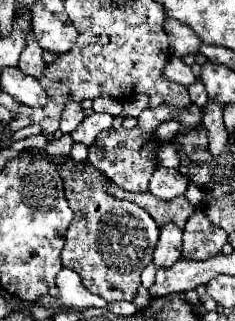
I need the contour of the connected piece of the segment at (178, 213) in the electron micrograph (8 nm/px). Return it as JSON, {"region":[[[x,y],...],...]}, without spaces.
{"region":[[[104,181],[104,189],[116,199],[126,199],[126,201],[132,201],[132,203],[140,205],[156,221],[156,225],[160,229],[164,225],[168,225],[168,223],[174,223],[174,225],[178,225],[182,229],[186,219],[188,219],[188,215],[192,215],[192,211],[196,211],[196,207],[192,207],[186,201],[186,197],[176,197],[176,199],[170,199],[170,201],[162,201],[162,199],[154,197],[152,193],[148,193],[148,191],[146,193],[122,191],[112,181]]]}

